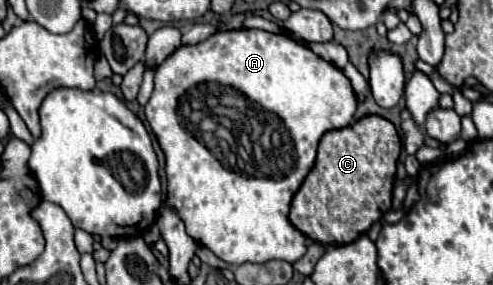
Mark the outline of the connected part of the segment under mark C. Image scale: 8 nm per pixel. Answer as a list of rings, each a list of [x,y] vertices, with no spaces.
[[[367,115],[349,127],[325,133],[319,143],[315,165],[293,197],[291,223],[319,243],[343,245],[355,241],[361,233],[369,231],[369,227],[391,209],[399,153],[401,153],[401,137],[395,125],[379,115]]]

